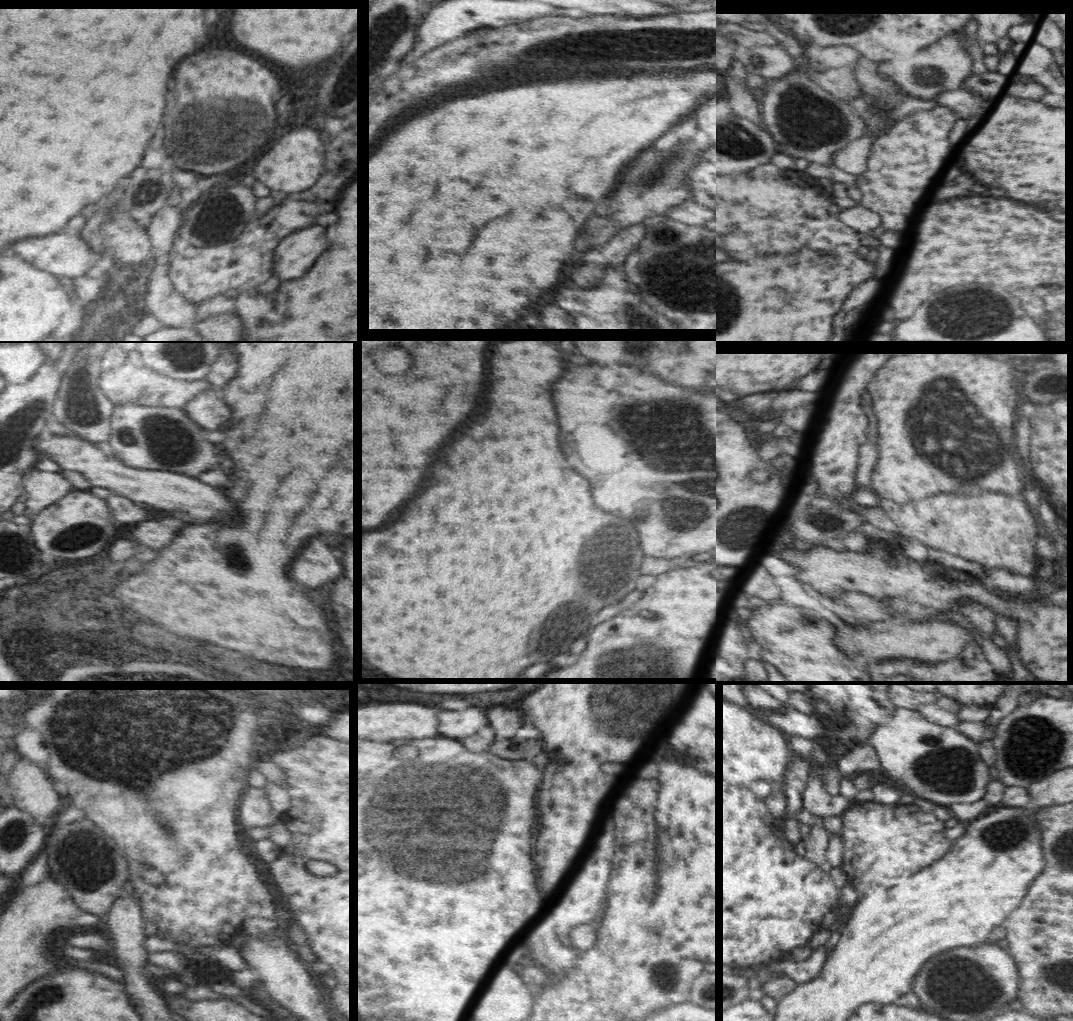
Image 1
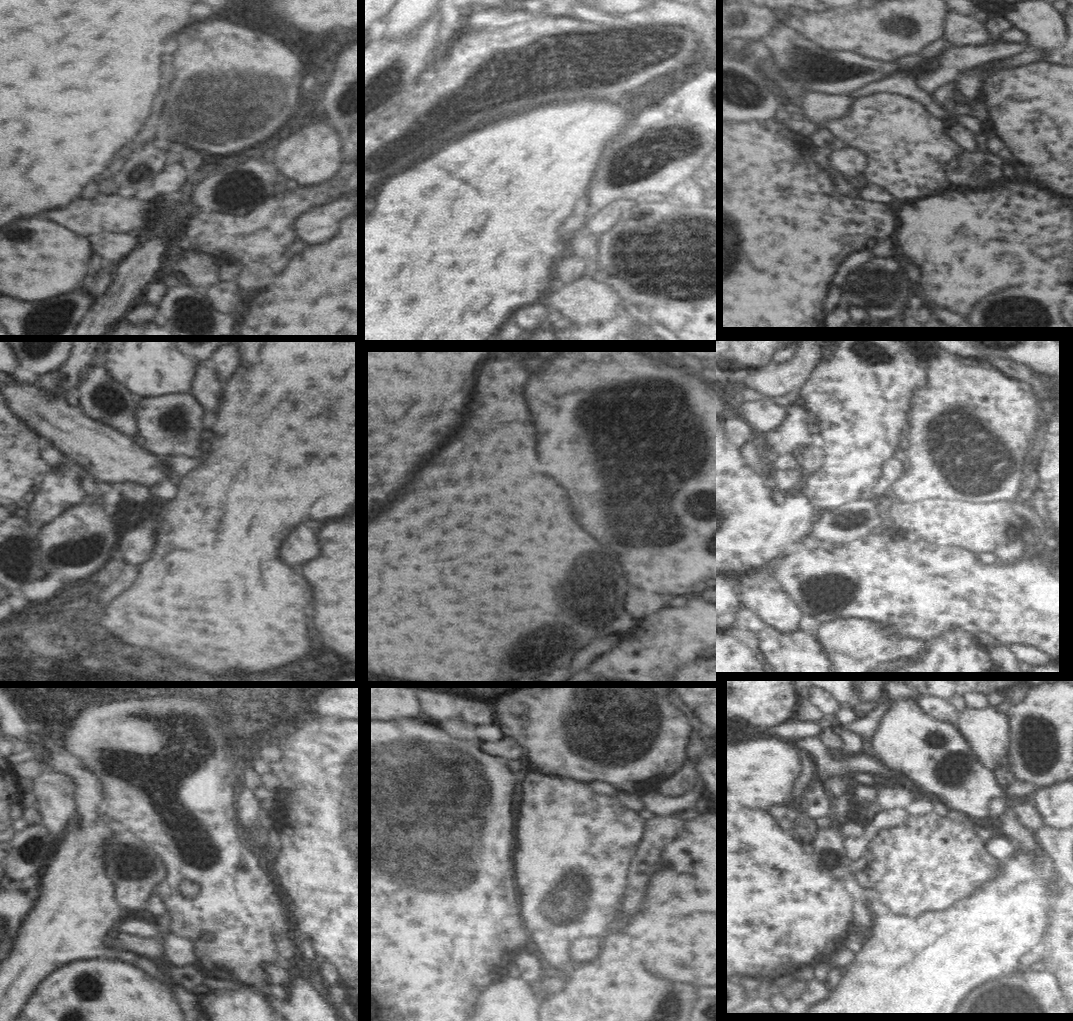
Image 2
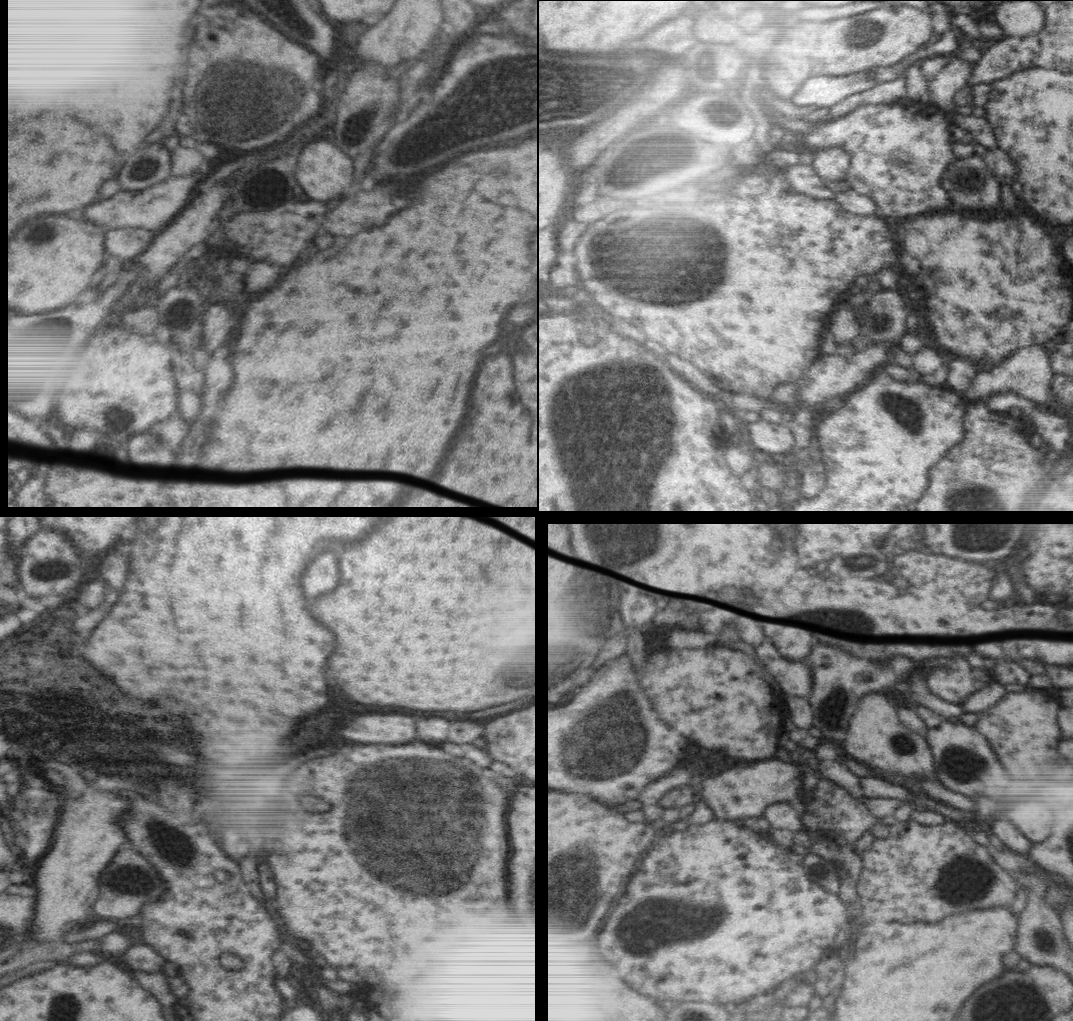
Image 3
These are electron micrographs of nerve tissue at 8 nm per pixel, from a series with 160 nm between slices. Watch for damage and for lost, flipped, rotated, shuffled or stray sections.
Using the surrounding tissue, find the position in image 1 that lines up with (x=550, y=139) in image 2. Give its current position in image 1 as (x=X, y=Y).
(x=551, y=136)

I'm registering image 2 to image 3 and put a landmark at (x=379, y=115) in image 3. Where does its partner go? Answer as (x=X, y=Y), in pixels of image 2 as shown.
(x=373, y=111)

